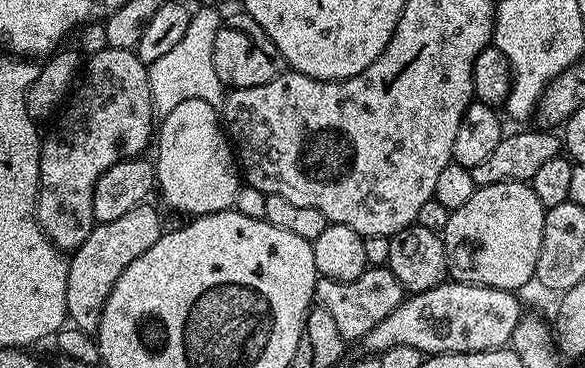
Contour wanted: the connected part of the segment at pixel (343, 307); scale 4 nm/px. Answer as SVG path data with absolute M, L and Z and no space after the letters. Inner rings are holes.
M368 267L362 275L352 281L334 281L328 277L320 277L315 282L315 301L325 307L325 311L333 314L337 328L341 330L344 342L358 342L385 315L389 315L402 303L405 296L403 284L393 275L393 271L386 267Z

